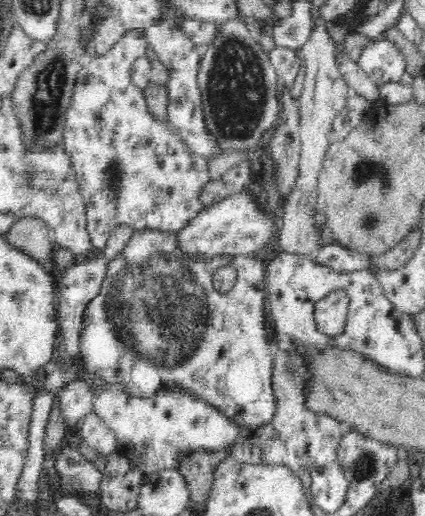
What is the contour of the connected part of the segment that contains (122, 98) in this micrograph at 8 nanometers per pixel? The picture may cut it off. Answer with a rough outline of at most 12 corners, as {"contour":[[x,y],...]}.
{"contour":[[129,32],[75,75],[63,146],[90,242],[181,232],[210,182],[130,77]]}

